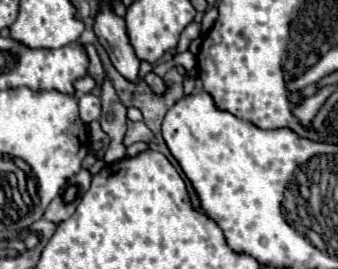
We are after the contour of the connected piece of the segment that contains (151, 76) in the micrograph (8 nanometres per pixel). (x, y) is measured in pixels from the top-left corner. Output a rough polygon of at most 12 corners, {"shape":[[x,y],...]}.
{"shape":[[155,73],[145,75],[145,83],[153,93],[163,95],[167,83]]}

